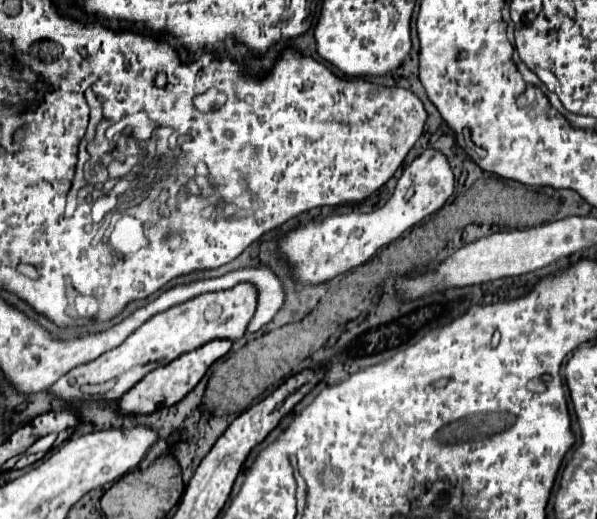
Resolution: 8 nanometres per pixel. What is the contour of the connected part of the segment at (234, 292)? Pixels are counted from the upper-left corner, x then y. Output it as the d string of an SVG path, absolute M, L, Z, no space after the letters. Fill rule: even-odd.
M238 284L232 290L224 292L210 292L196 296L184 304L178 304L166 312L160 312L152 316L146 324L142 324L132 336L124 340L118 348L102 354L90 364L78 366L64 374L52 388L50 394L60 400L74 400L80 398L82 386L86 384L106 384L112 382L112 388L104 394L106 402L122 398L140 378L144 378L148 372L152 372L158 366L170 364L178 356L192 352L206 342L212 340L238 340L244 336L244 330L254 316L256 310L256 290L250 284Z

